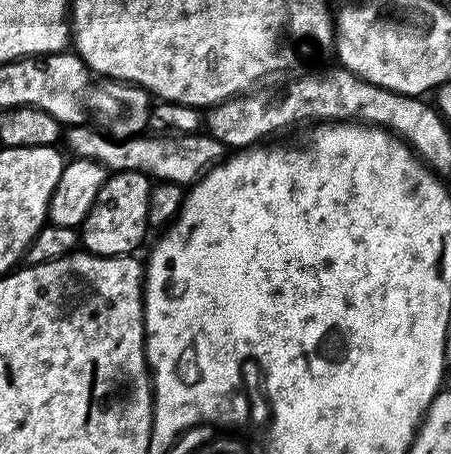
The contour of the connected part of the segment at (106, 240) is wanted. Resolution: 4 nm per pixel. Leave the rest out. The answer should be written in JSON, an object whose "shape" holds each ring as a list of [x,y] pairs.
{"shape":[[[116,172],[107,175],[106,182],[86,221],[80,225],[80,244],[87,253],[96,256],[128,256],[137,253],[146,240],[150,223],[151,177],[143,172]]]}

